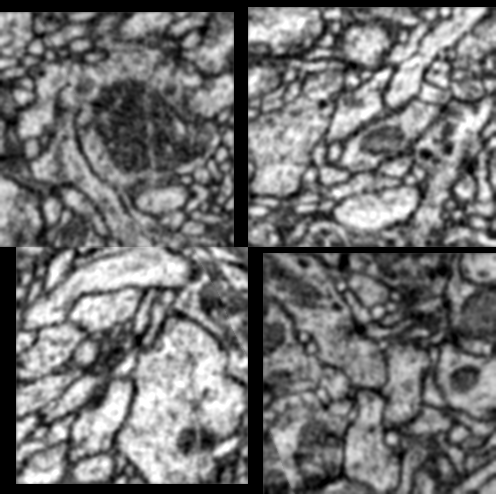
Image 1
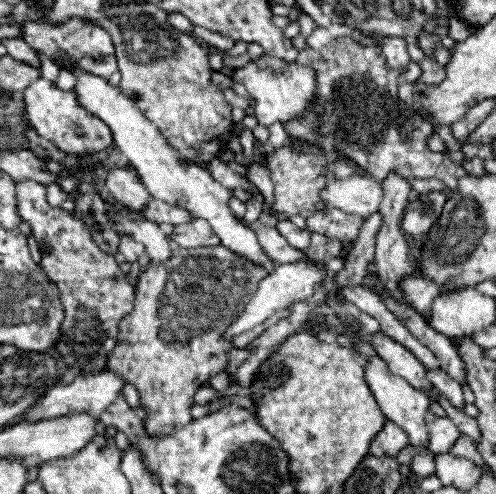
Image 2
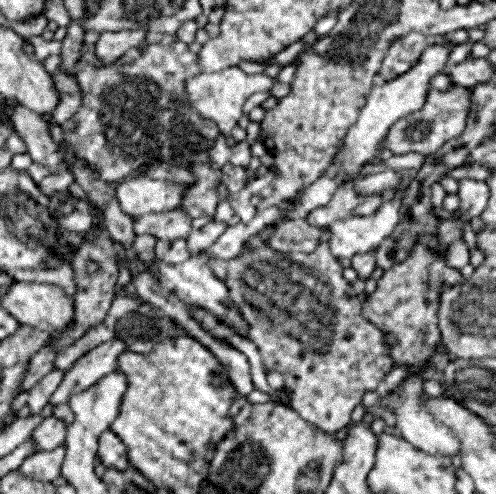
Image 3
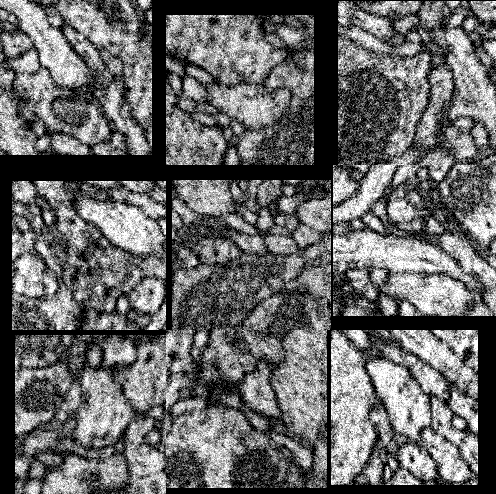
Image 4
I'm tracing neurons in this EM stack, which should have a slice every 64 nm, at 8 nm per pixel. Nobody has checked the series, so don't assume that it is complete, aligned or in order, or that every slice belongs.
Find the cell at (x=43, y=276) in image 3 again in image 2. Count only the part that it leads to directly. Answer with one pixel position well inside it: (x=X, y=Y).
(x=419, y=291)

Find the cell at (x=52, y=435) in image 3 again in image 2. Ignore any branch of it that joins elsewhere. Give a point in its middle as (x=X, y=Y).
(x=442, y=431)

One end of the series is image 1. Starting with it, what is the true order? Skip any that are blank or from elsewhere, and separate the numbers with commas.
1, 4, 3, 2

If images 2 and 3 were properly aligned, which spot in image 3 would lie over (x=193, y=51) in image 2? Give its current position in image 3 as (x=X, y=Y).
(x=302, y=59)

